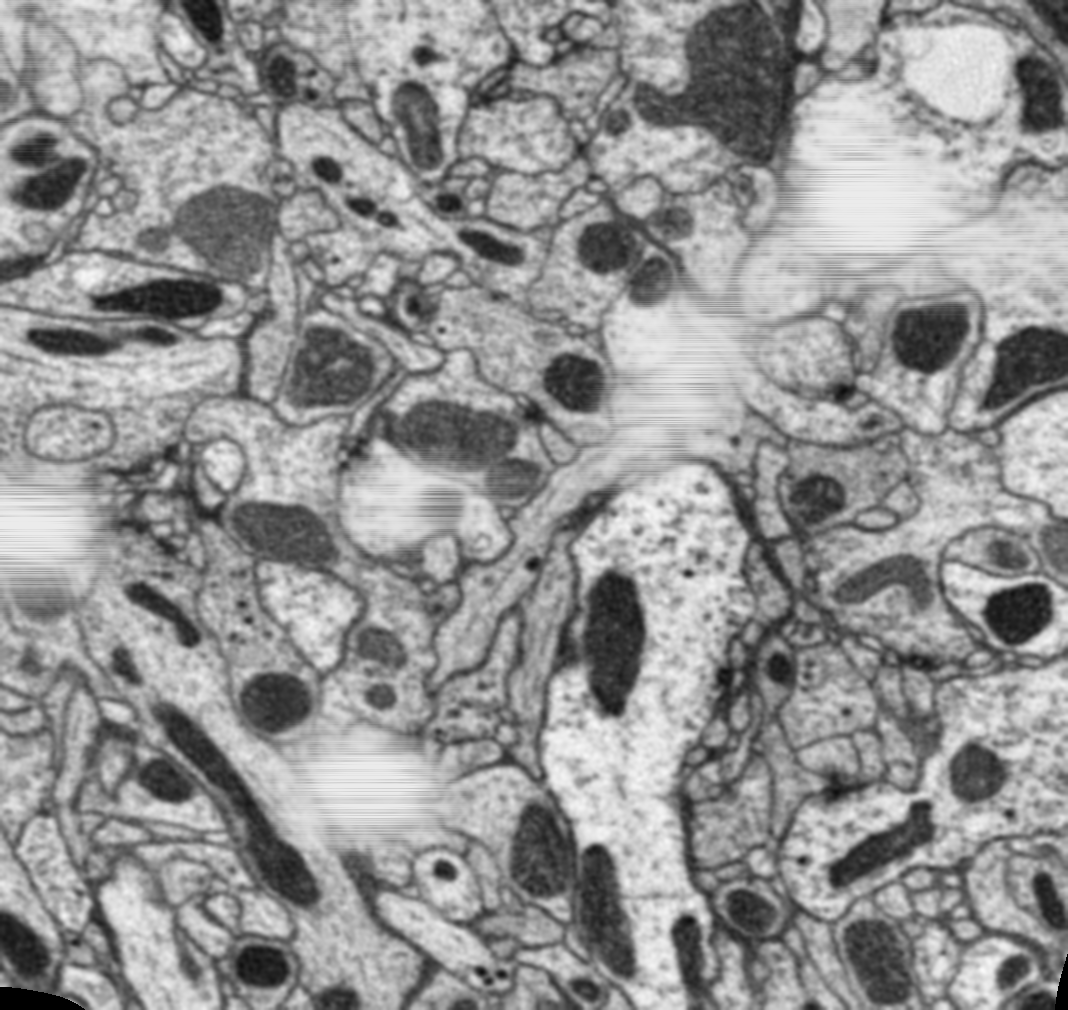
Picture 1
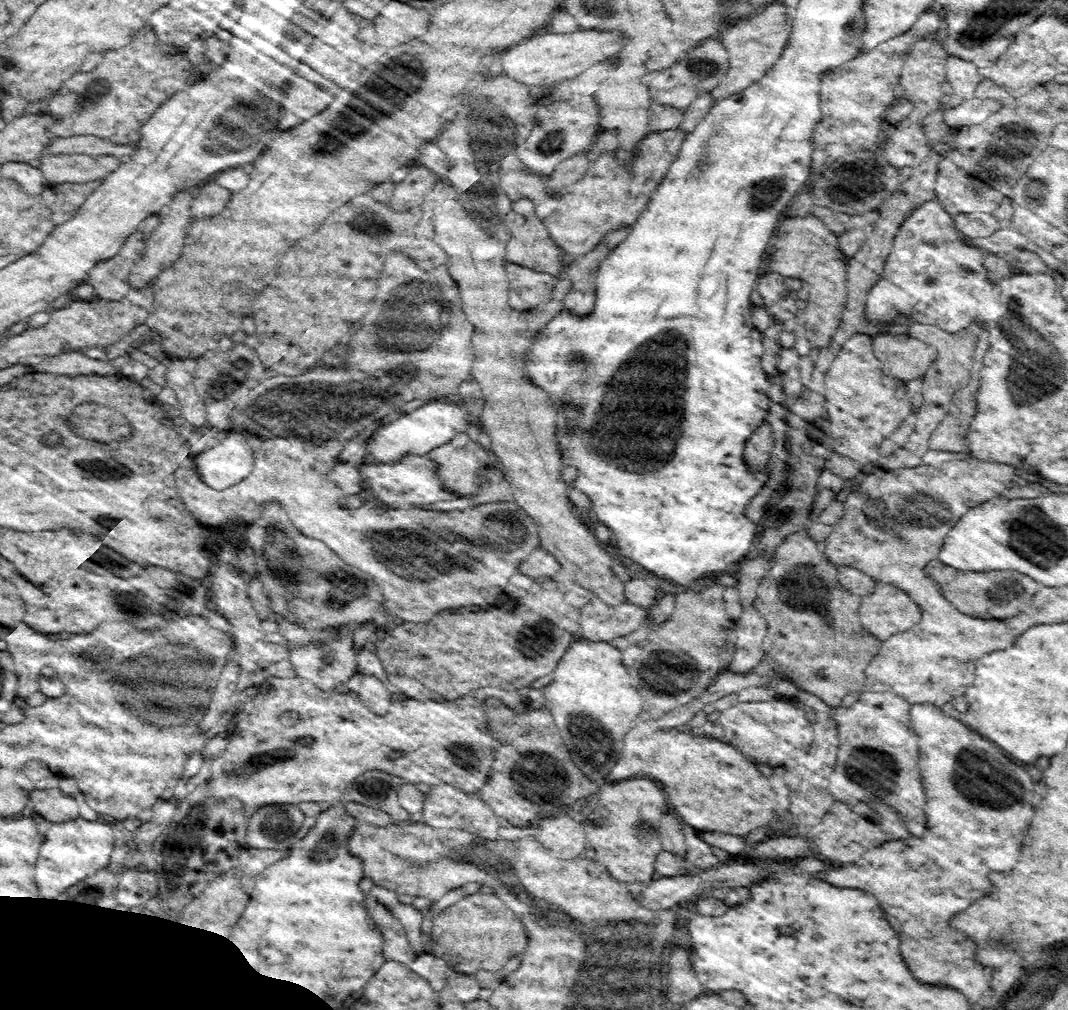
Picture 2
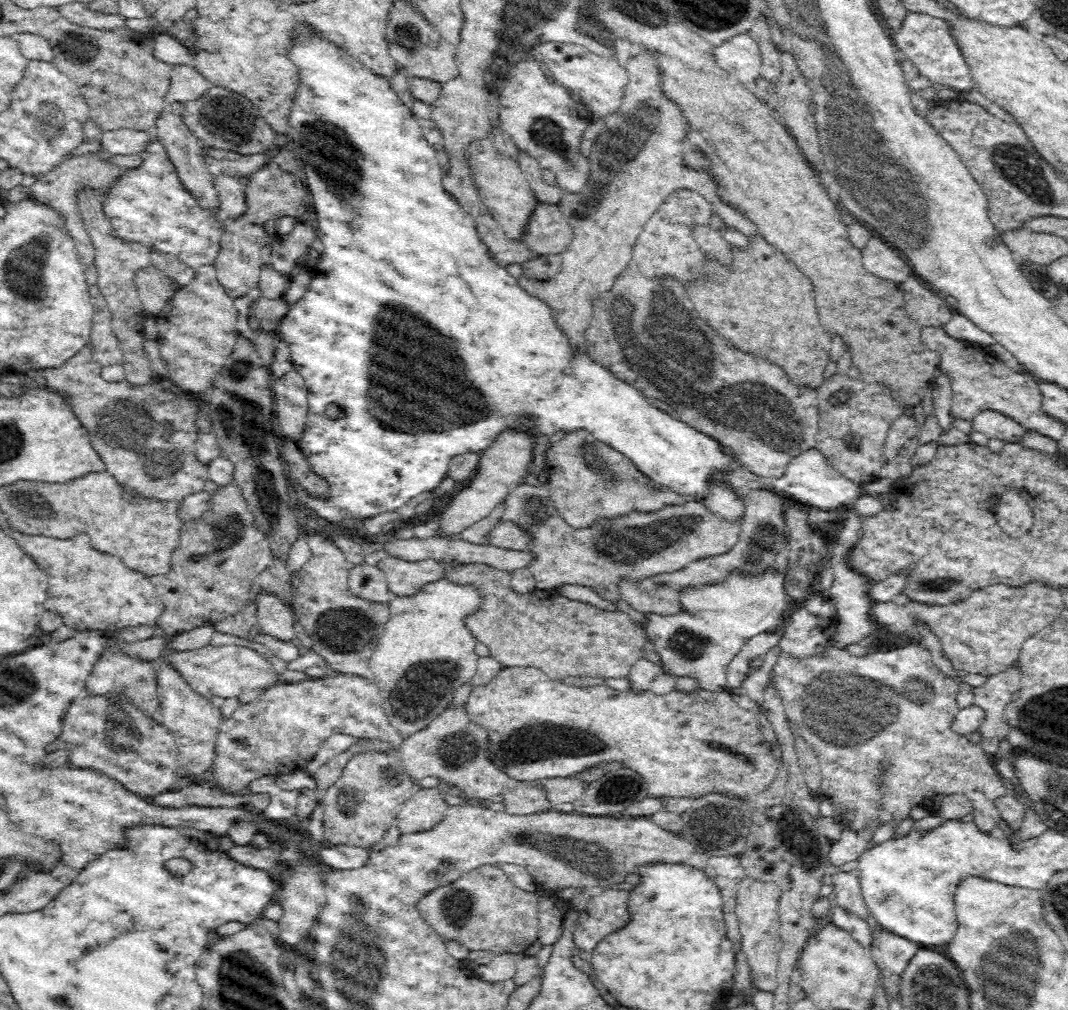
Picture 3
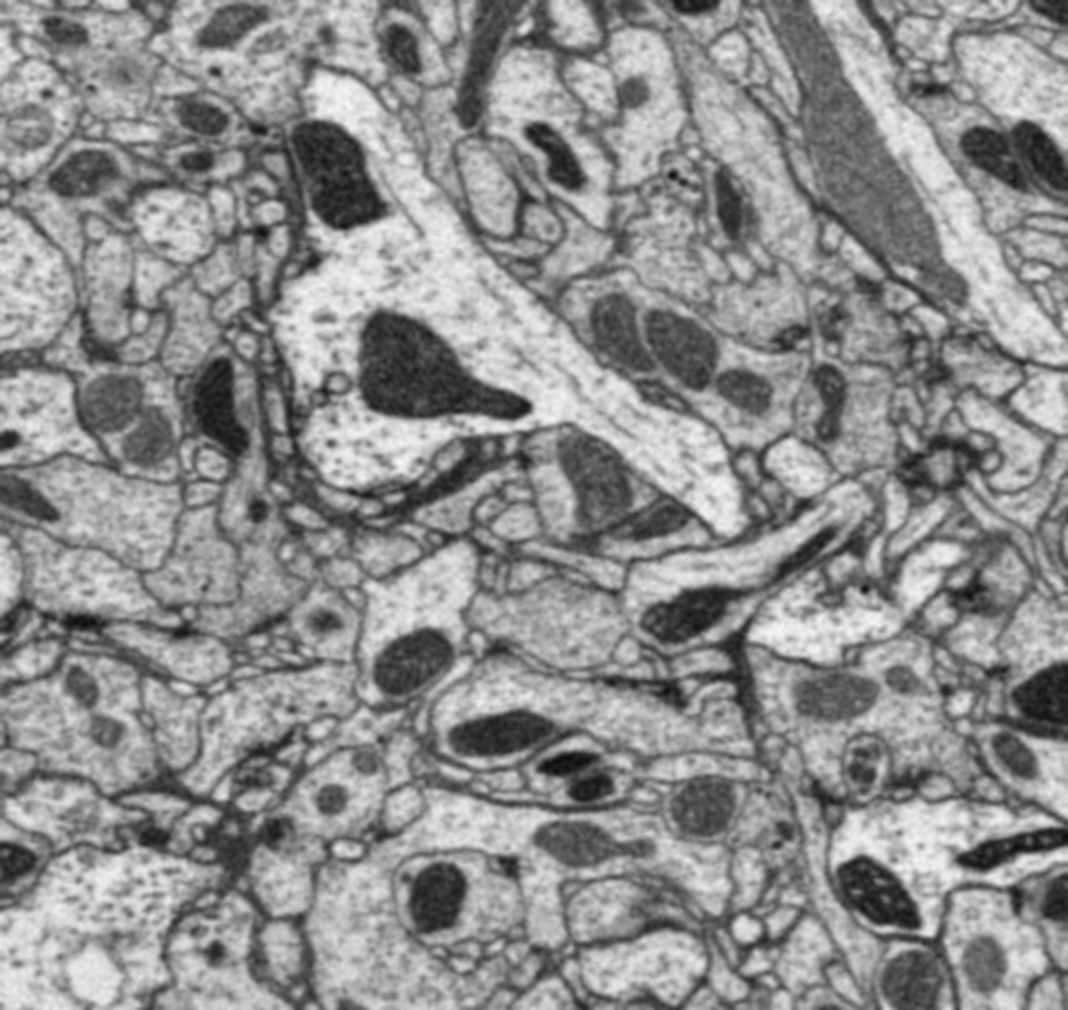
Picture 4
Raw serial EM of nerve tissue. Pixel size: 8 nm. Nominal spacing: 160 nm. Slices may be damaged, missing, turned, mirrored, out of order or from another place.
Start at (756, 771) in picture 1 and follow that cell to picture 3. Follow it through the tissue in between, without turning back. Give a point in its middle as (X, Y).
(271, 193)

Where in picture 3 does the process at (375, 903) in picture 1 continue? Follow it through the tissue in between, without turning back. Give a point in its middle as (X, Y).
(601, 83)

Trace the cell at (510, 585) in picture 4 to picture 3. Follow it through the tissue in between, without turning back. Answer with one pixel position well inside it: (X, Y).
(645, 545)

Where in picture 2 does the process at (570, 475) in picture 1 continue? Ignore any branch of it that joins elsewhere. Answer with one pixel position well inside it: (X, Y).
(520, 423)

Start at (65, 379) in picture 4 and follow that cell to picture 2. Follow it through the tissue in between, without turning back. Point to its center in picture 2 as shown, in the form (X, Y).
(1066, 538)

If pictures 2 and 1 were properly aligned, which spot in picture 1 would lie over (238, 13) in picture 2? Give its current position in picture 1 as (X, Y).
(106, 882)

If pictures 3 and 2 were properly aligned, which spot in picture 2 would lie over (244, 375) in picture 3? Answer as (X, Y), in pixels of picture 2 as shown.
(824, 429)

